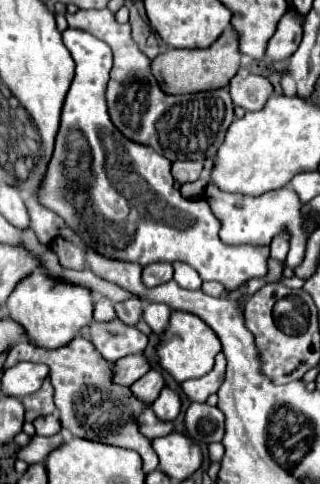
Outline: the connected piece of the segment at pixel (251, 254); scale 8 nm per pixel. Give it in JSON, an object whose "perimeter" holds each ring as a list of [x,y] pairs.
{"perimeter":[[[79,29],[63,31],[63,43],[69,47],[77,67],[65,99],[55,153],[47,169],[47,183],[43,183],[43,195],[39,195],[39,201],[47,203],[51,211],[67,219],[67,223],[75,227],[85,247],[95,247],[113,259],[127,259],[139,265],[147,265],[151,261],[181,261],[191,265],[203,281],[219,281],[227,291],[237,289],[241,283],[253,277],[265,277],[269,259],[267,247],[225,245],[217,235],[219,221],[213,217],[209,203],[205,199],[185,199],[175,187],[171,163],[163,155],[151,151],[151,147],[131,143],[119,131],[115,131],[105,107],[105,87],[113,63],[111,47]]]}

